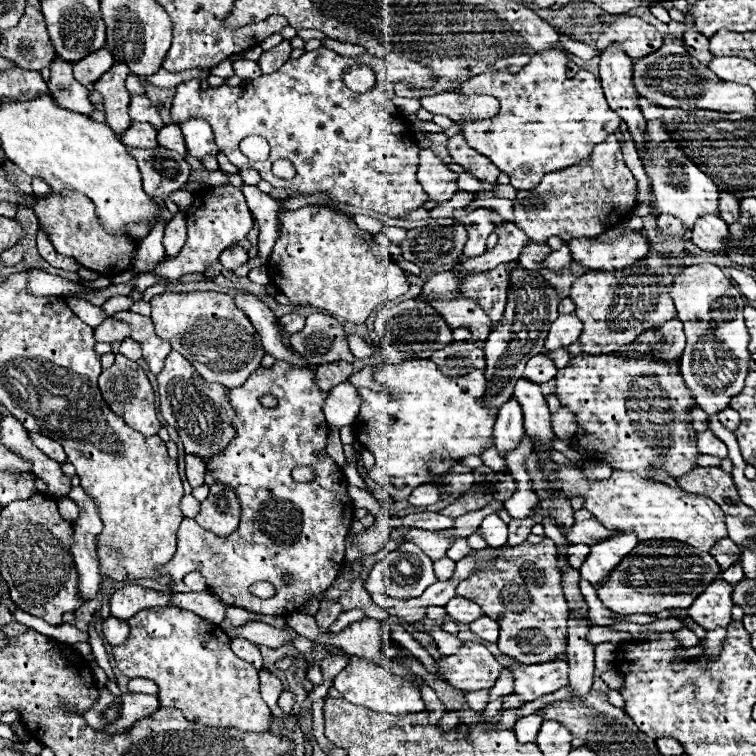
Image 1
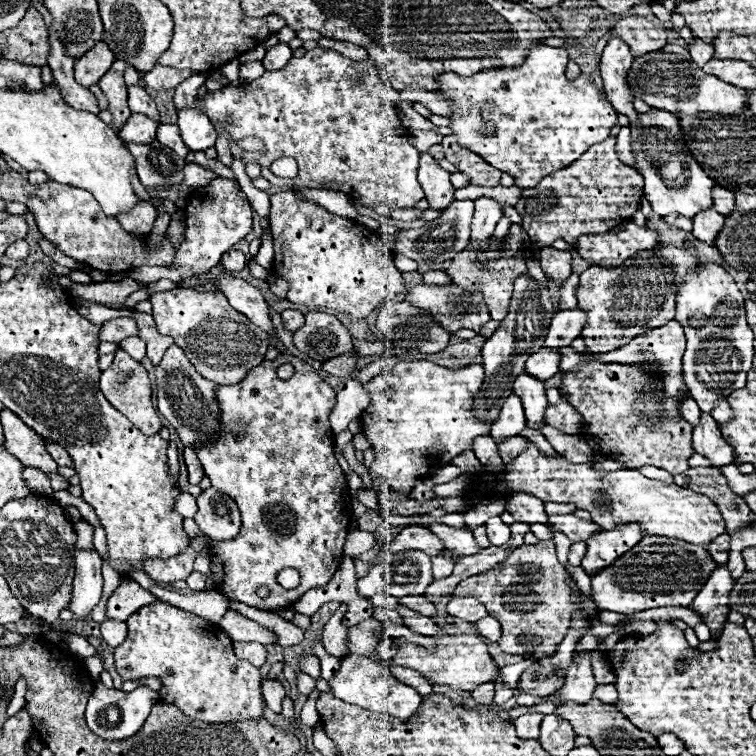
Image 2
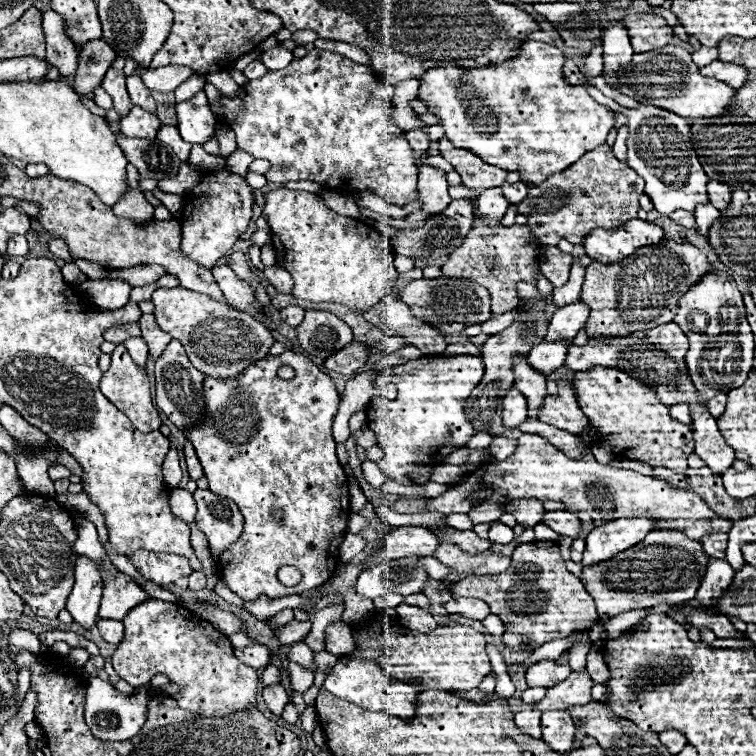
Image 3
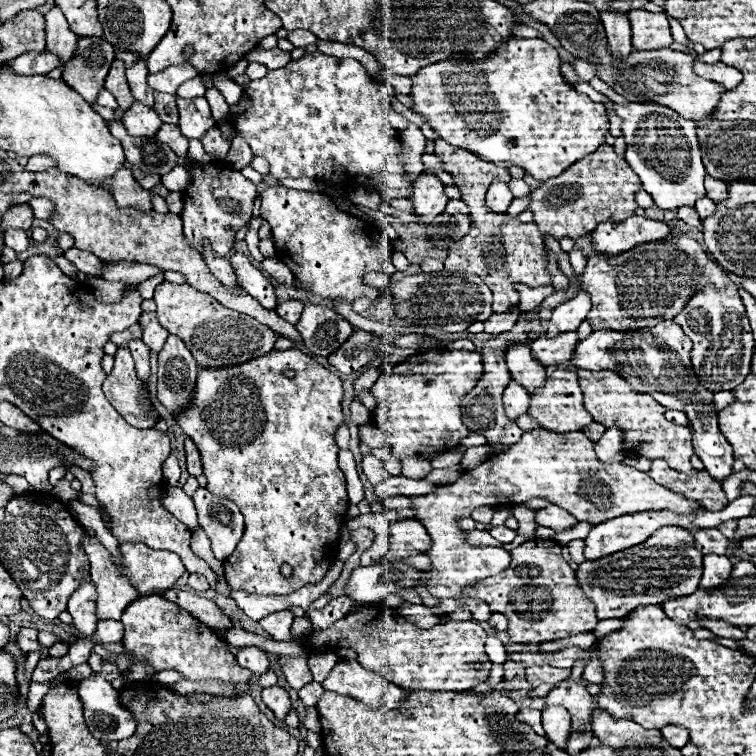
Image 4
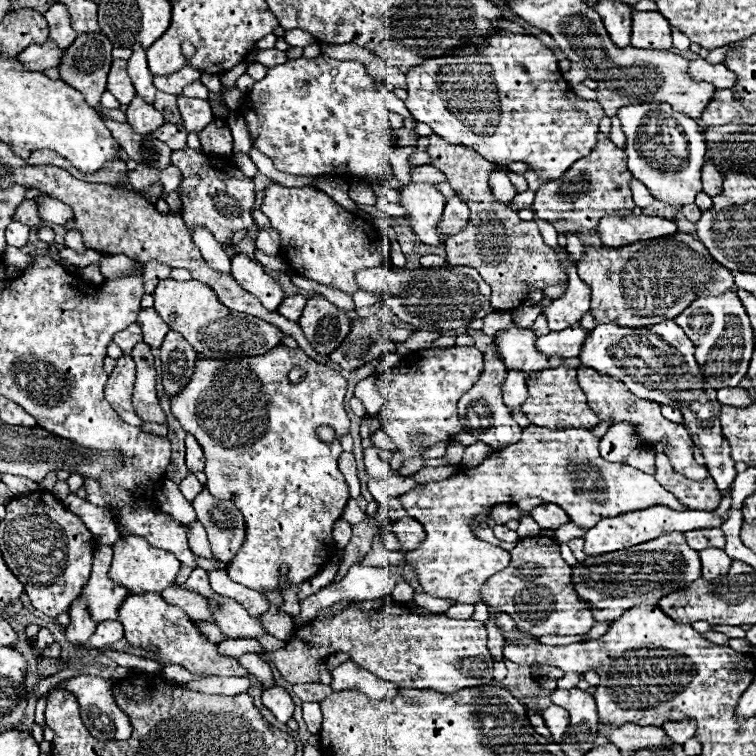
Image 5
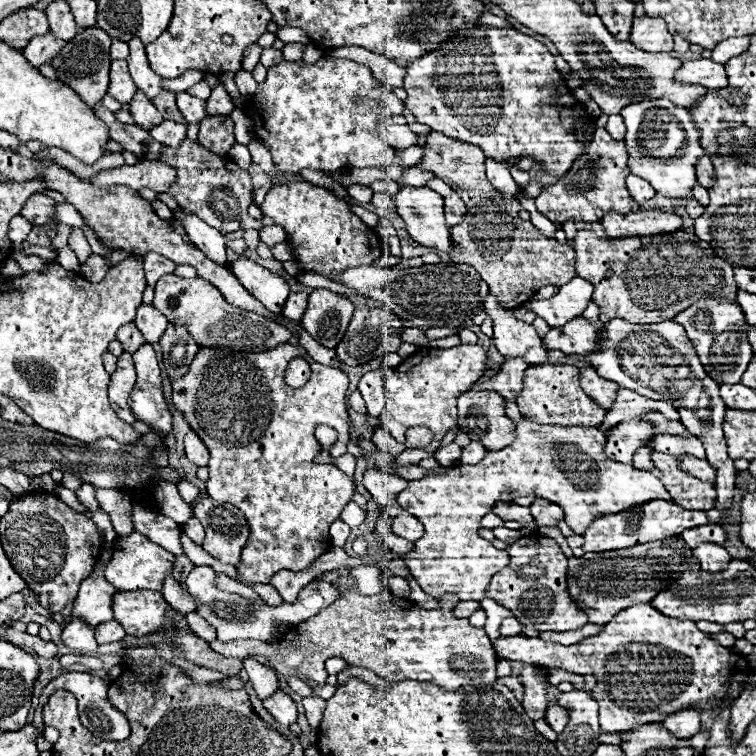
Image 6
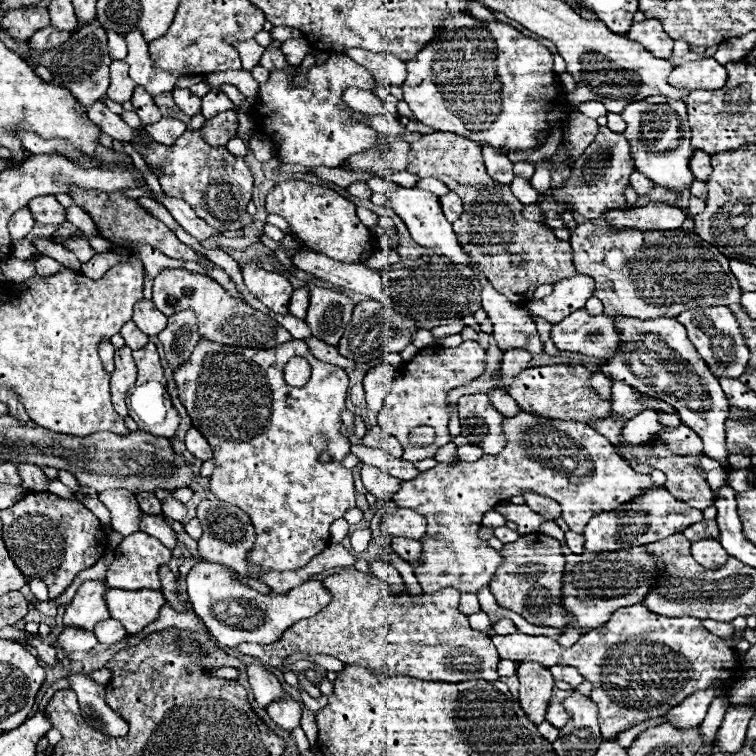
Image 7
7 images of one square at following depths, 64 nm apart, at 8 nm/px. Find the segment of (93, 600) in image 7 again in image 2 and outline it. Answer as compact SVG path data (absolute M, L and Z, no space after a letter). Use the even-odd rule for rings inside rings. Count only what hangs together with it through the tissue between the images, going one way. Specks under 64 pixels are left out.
M84 520L76 522L74 528L76 528L76 534L78 534L76 548L92 548L92 536L94 536L94 530L92 530ZM126 578L120 582L120 586L114 590L114 594L108 598L106 614L108 614L108 618L126 620L138 608L144 608L148 604L156 604L156 602L160 602L160 600L152 592L144 590L140 584Z

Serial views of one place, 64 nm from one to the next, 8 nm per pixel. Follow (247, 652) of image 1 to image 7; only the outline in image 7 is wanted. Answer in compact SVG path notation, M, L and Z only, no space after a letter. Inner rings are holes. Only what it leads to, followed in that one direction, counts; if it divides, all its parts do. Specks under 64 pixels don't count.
M248 664L246 672L248 672L250 686L254 690L254 698L256 698L256 702L262 708L266 708L270 702L286 696L286 692L282 690L278 678L270 670L266 670L264 666L260 666L260 664Z

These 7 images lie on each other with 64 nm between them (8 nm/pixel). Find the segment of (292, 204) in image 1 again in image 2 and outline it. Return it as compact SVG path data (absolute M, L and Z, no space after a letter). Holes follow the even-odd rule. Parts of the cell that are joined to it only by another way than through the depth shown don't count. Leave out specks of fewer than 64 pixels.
M234 160L234 162L232 162L232 172L236 174L238 184L240 184L240 188L244 190L244 194L246 194L248 202L252 204L254 212L256 212L260 218L266 218L268 212L270 212L270 196L268 196L266 192L258 190L258 188L254 188L252 180L250 180L250 178L246 176L246 172L244 172L244 162L242 162L242 160ZM298 190L300 200L310 200L316 202L318 206L342 216L342 218L356 218L358 212L354 204L350 202L348 196L340 192L330 192L330 190ZM270 226L264 228L264 234L262 234L262 244L260 244L260 250L258 254L252 258L256 264L260 264L262 268L270 268L272 266L272 258L274 258L274 250L272 250L272 232L270 232Z

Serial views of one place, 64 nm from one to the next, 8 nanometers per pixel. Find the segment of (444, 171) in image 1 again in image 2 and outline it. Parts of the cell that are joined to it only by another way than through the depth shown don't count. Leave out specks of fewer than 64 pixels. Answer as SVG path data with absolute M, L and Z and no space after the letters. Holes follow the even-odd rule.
M428 152L420 154L418 182L426 194L426 200L432 210L444 210L454 200L454 186L450 182L450 172L446 172L438 160L434 160Z

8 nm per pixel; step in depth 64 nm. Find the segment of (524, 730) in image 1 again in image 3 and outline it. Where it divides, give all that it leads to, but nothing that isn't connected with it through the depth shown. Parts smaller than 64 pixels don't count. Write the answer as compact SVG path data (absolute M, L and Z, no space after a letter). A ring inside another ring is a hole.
M524 710L524 712L518 712L514 716L516 720L516 726L520 728L520 732L528 734L528 736L536 736L540 738L540 714L538 710Z

